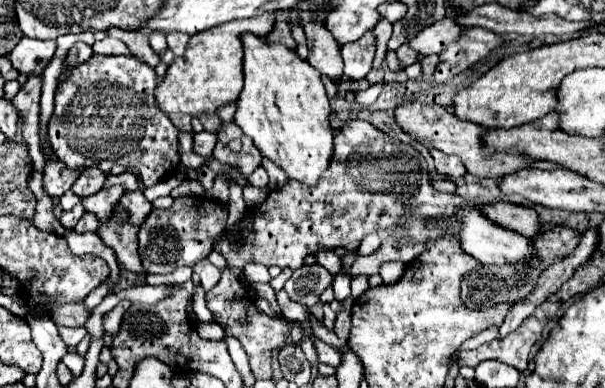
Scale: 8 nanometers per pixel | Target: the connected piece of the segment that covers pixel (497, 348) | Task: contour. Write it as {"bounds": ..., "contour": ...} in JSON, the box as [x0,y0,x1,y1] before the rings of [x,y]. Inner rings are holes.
{"bounds":[457,315,543,371],"contour":[[[533,315],[509,337],[483,343],[481,347],[477,347],[473,351],[461,351],[457,363],[459,363],[459,367],[463,367],[463,365],[477,367],[483,359],[499,359],[507,365],[517,367],[519,371],[525,371],[529,365],[531,347],[535,347],[535,343],[541,339],[541,331],[543,331],[543,325]]]}

